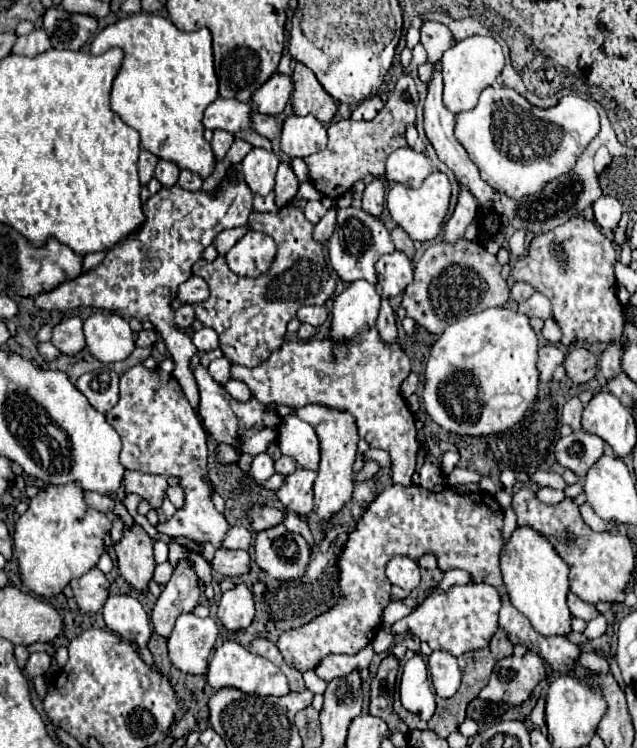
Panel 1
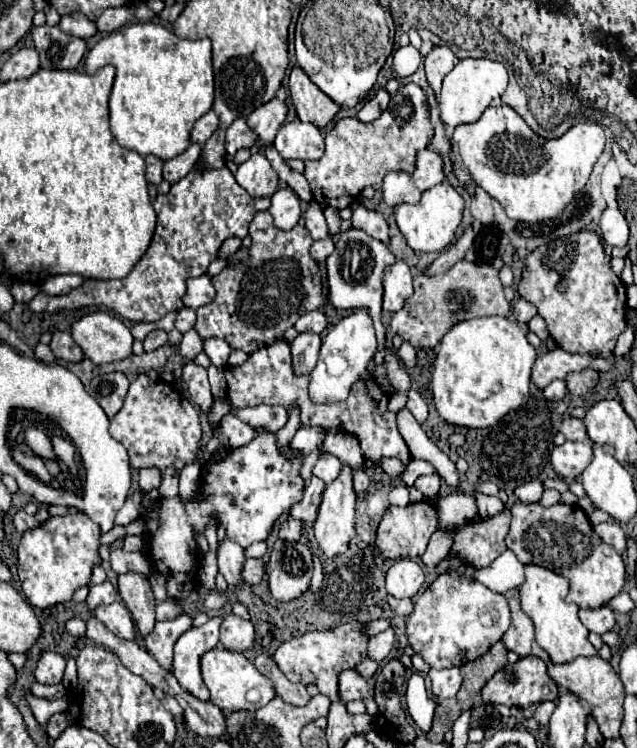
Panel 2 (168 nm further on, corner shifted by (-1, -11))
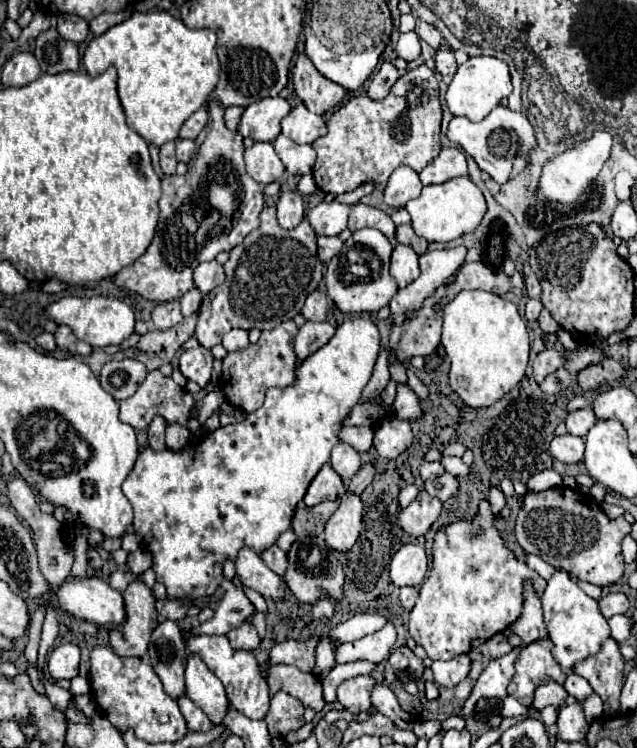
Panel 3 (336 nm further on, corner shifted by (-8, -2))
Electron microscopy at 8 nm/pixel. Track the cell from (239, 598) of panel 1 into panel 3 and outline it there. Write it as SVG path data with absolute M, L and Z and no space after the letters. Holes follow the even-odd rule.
M244 620L238 628L230 630L226 636L228 636L232 648L236 648L236 650L256 650L260 644L260 636L250 620Z

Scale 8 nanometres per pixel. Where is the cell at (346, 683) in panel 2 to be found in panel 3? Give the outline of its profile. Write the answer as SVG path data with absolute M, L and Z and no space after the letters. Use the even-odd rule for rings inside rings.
M376 684L374 690L372 690L370 700L372 700L372 706L374 706L378 712L382 712L384 716L388 716L396 726L412 726L408 714L404 714L404 712L400 710L400 704L396 702L396 696L394 696L392 690L388 690L386 686Z

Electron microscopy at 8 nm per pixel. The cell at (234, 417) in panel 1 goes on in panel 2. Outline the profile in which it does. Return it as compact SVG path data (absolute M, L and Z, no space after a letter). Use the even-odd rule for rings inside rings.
M187 363L187 365L183 365L181 373L183 373L183 381L187 381L191 399L207 413L213 403L209 381L207 381L207 369L199 367L197 363Z

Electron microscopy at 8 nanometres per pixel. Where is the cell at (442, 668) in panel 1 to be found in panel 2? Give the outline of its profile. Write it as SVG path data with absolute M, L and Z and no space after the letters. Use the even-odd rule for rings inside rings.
M449 667L449 669L431 669L429 671L431 679L431 691L439 699L455 697L459 687L461 687L461 669L459 667Z

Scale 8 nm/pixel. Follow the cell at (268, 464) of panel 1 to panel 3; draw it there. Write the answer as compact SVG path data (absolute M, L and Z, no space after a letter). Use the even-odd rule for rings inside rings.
M352 316L352 318L344 320L336 328L336 334L328 340L328 344L324 348L320 348L318 352L314 352L312 356L308 356L296 368L296 382L292 386L288 386L284 390L282 388L268 390L262 408L258 408L256 412L246 414L246 418L242 422L228 424L228 426L220 426L216 432L204 436L202 442L198 440L196 444L186 446L186 450L180 452L180 454L174 454L172 450L152 452L150 448L146 448L144 452L140 452L140 456L138 456L138 460L134 464L134 470L128 474L128 478L124 482L124 496L130 500L130 504L134 508L134 530L136 530L136 534L142 536L142 546L152 552L152 556L154 556L154 566L152 568L156 572L156 580L166 586L168 598L200 598L200 596L212 596L216 592L216 588L220 586L220 582L222 582L222 564L224 564L226 558L234 560L236 554L238 554L238 550L242 546L250 546L252 550L256 550L260 554L268 546L272 546L276 542L276 538L284 530L290 528L294 510L296 510L298 502L304 498L304 494L306 494L312 478L318 474L318 470L326 462L330 462L330 452L338 444L336 434L340 430L340 420L344 416L348 416L348 412L350 412L352 406L358 404L360 392L368 384L368 380L372 376L372 370L374 370L376 358L378 358L378 352L380 352L380 332L378 332L376 324L370 318L366 318L366 316Z

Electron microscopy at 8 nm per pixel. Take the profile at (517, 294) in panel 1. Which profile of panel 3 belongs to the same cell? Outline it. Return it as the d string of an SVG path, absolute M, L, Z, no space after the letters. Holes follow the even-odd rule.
M528 298L526 302L526 320L536 320L540 316L542 302L538 298Z

